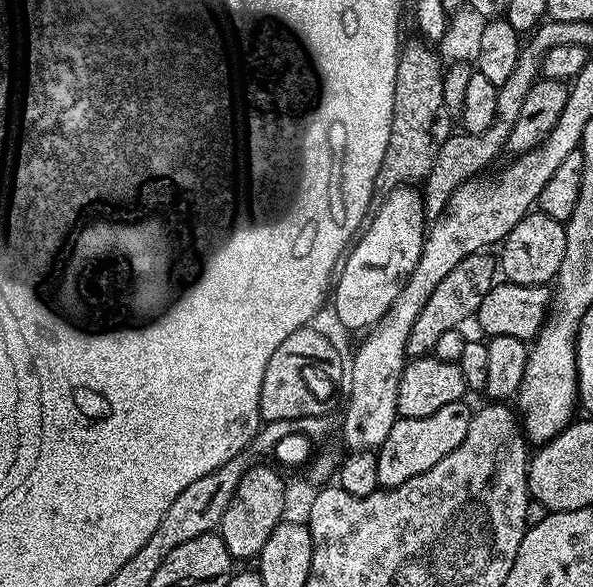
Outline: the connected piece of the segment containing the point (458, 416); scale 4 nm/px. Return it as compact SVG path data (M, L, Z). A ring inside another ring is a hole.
M465 401L444 404L432 416L423 418L399 417L392 432L388 432L388 440L379 446L378 455L378 484L379 487L389 488L399 486L420 472L428 472L432 464L436 464L445 454L460 448L462 441L468 436L468 424L472 413L471 407L466 407Z

